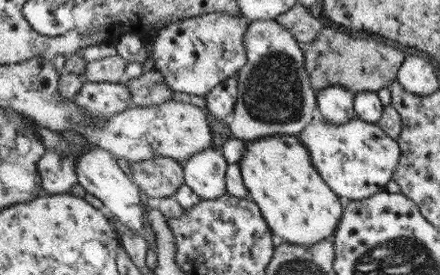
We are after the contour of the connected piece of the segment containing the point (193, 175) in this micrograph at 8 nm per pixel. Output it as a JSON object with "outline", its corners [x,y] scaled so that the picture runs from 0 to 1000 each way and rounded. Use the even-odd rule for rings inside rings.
{"outline":[[[466,538],[411,593],[416,669],[455,724],[484,727],[514,702],[514,582],[500,542]]]}

